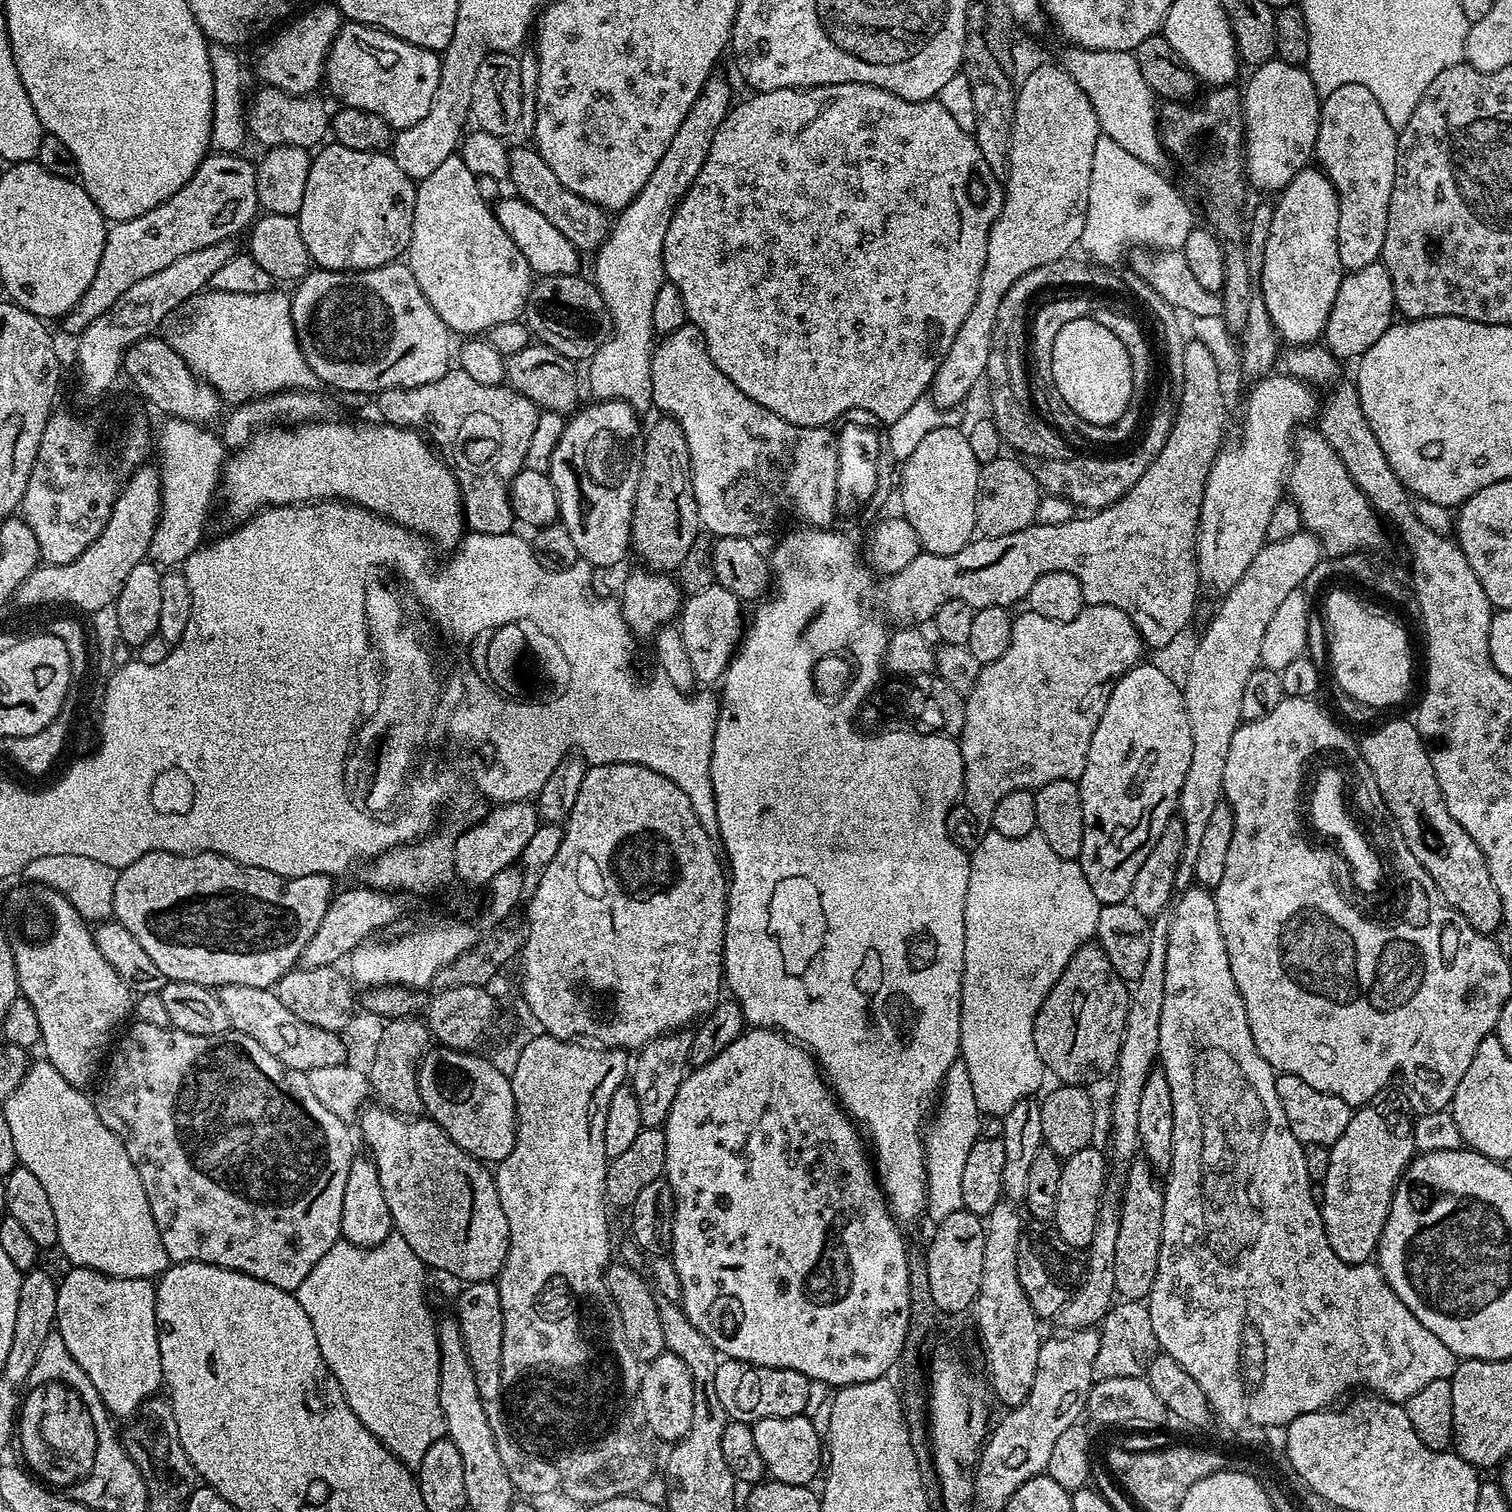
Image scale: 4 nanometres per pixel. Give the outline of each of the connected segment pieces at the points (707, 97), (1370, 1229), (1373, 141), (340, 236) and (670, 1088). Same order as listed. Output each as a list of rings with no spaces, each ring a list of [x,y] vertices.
[[[720,74],[713,76],[702,86],[694,106],[690,106],[690,114],[686,114],[682,126],[678,126],[678,134],[670,146],[666,146],[666,154],[654,166],[654,174],[646,178],[646,186],[642,186],[640,193],[628,203],[625,208],[619,209],[617,218],[611,225],[607,240],[596,249],[596,276],[594,283],[596,289],[602,294],[602,302],[606,302],[606,310],[612,319],[612,334],[601,348],[587,361],[588,388],[593,392],[596,400],[621,400],[629,404],[637,414],[644,414],[647,408],[653,407],[652,402],[652,354],[654,341],[657,339],[654,330],[653,307],[654,297],[658,290],[666,282],[664,274],[664,243],[666,242],[666,230],[670,226],[670,218],[680,199],[688,193],[688,188],[698,178],[702,170],[702,162],[706,162],[706,154],[710,150],[710,142],[718,130],[718,126],[726,119],[728,113],[734,107],[732,100],[732,88],[720,77]]]
[[[1383,1098],[1357,1107],[1346,1130],[1342,1130],[1342,1138],[1338,1138],[1338,1142],[1330,1146],[1330,1170],[1326,1170],[1326,1178],[1322,1181],[1325,1194],[1320,1205],[1320,1217],[1334,1254],[1338,1254],[1338,1258],[1342,1258],[1342,1262],[1347,1264],[1366,1264],[1375,1257],[1384,1223],[1390,1214],[1396,1181],[1417,1155],[1412,1133],[1413,1117],[1403,1107],[1401,1108],[1395,1108],[1390,1101]]]
[[[1361,84],[1338,86],[1338,90],[1334,90],[1334,94],[1323,97],[1320,106],[1320,121],[1318,122],[1318,138],[1316,139],[1314,160],[1320,171],[1327,174],[1330,178],[1330,182],[1338,194],[1338,202],[1340,203],[1340,209],[1338,210],[1338,258],[1340,259],[1341,269],[1347,270],[1348,272],[1357,272],[1359,268],[1365,268],[1366,266],[1375,264],[1380,260],[1382,242],[1386,242],[1386,222],[1388,221],[1388,215],[1390,214],[1390,194],[1394,190],[1397,139],[1397,129],[1390,126],[1390,122],[1382,110],[1382,106],[1378,102],[1378,98],[1374,98],[1374,94],[1370,90],[1366,90],[1366,86],[1362,86]]]
[[[335,142],[321,147],[312,156],[310,178],[306,178],[306,194],[302,194],[302,210],[298,217],[309,261],[316,268],[331,272],[365,272],[399,261],[408,250],[415,201],[416,184],[398,168],[392,155],[383,151],[347,149]]]
[[[677,1030],[654,1038],[635,1053],[634,1063],[630,1068],[630,1087],[636,1095],[636,1104],[640,1108],[644,1127],[659,1128],[668,1116],[670,1106],[674,1102],[674,1094],[678,1094],[678,1086],[682,1086],[690,1071],[691,1041],[691,1031]]]

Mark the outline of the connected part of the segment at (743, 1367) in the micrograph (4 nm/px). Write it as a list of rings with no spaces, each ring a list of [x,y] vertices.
[[[721,1359],[714,1374],[714,1390],[718,1394],[718,1402],[726,1410],[729,1421],[737,1420],[743,1424],[757,1424],[762,1418],[790,1418],[802,1416],[806,1410],[806,1398],[809,1397],[810,1384],[807,1376],[798,1374],[798,1370],[771,1368],[770,1366],[753,1366],[741,1360]]]

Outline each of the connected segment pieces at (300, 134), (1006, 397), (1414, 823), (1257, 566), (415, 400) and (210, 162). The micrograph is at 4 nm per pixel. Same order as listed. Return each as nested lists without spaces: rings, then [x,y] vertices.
[[[267,86],[261,89],[246,108],[246,123],[253,141],[264,144],[265,149],[298,146],[312,150],[325,143],[324,135],[326,138],[330,132],[330,112],[324,109],[322,101],[315,100],[315,95],[291,96],[289,92]]]
[[[1079,258],[1080,260],[1072,259],[1055,260],[1049,264],[1038,266],[1026,274],[1022,274],[1022,278],[1018,278],[1018,282],[1014,282],[1010,286],[1010,290],[1006,290],[1006,294],[1002,294],[1002,302],[998,302],[998,314],[994,317],[994,334],[990,334],[990,358],[984,367],[984,376],[986,381],[988,380],[988,404],[992,407],[990,418],[998,426],[1001,441],[1005,445],[1010,444],[1014,448],[1012,450],[1021,457],[1029,458],[1028,456],[1032,456],[1031,459],[1033,461],[1062,460],[1069,455],[1070,448],[1068,447],[1070,447],[1070,444],[1051,424],[1047,424],[1040,417],[1039,412],[1032,407],[1032,395],[1028,389],[1030,368],[1026,363],[1024,353],[1030,339],[1030,308],[1028,312],[1028,303],[1031,302],[1036,288],[1056,288],[1059,284],[1093,284],[1096,288],[1112,288],[1114,286],[1117,287],[1118,284],[1118,276],[1115,271],[1109,270],[1104,266],[1097,266],[1084,258]]]
[[[1411,719],[1388,720],[1364,741],[1361,739],[1358,747],[1402,838],[1406,838],[1406,846],[1410,846],[1410,854],[1414,854],[1430,878],[1434,878],[1446,903],[1460,911],[1474,930],[1492,934],[1504,923],[1498,890],[1494,890],[1482,850],[1478,850],[1474,838],[1470,838],[1470,834],[1454,822],[1450,810],[1446,810],[1428,745],[1418,734],[1415,723]]]
[[[1307,530],[1295,532],[1290,538],[1282,538],[1265,543],[1260,553],[1246,566],[1246,574],[1238,578],[1238,582],[1229,592],[1223,593],[1220,609],[1212,616],[1212,621],[1199,633],[1197,648],[1190,660],[1189,672],[1182,683],[1186,714],[1190,718],[1190,739],[1194,742],[1194,750],[1190,753],[1190,770],[1186,770],[1186,782],[1182,782],[1178,819],[1182,822],[1184,845],[1182,858],[1176,871],[1177,889],[1193,887],[1194,861],[1198,858],[1198,850],[1202,847],[1202,837],[1206,830],[1208,819],[1214,806],[1222,802],[1224,795],[1224,775],[1226,774],[1226,758],[1230,755],[1230,738],[1234,738],[1234,730],[1240,727],[1242,721],[1242,690],[1250,674],[1261,667],[1260,650],[1262,637],[1266,634],[1266,626],[1281,602],[1292,592],[1301,587],[1306,574],[1322,559],[1320,540]]]
[[[449,370],[442,378],[426,382],[426,386],[382,390],[375,393],[374,400],[383,423],[415,428],[438,449],[440,459],[448,465],[458,482],[460,501],[464,504],[464,522],[471,531],[513,531],[514,517],[508,488],[525,467],[526,450],[530,450],[530,437],[534,435],[534,426],[538,426],[540,417],[536,404],[530,402],[530,398],[518,394],[511,386],[482,386],[482,382],[474,382],[470,374]]]
[[[213,151],[204,157],[203,162],[194,170],[194,174],[178,190],[178,194],[170,196],[166,202],[154,206],[146,214],[129,220],[117,220],[108,228],[106,242],[102,246],[102,258],[98,261],[98,271],[94,274],[94,282],[90,282],[90,290],[82,294],[82,298],[68,313],[62,317],[62,324],[68,332],[79,334],[94,322],[94,318],[102,318],[134,282],[142,282],[142,278],[150,278],[150,274],[158,274],[158,270],[166,270],[170,262],[174,262],[193,250],[202,250],[202,246],[214,246],[223,240],[232,240],[235,235],[249,227],[257,219],[260,203],[256,189],[256,164],[243,160],[243,155],[230,152]]]

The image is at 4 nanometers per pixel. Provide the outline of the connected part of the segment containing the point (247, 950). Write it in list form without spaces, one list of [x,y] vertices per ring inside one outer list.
[[[151,852],[119,869],[112,916],[138,938],[165,981],[194,982],[213,990],[223,984],[272,988],[297,965],[306,942],[322,926],[334,895],[332,880],[331,875],[279,876],[213,852],[193,852],[191,856]]]

